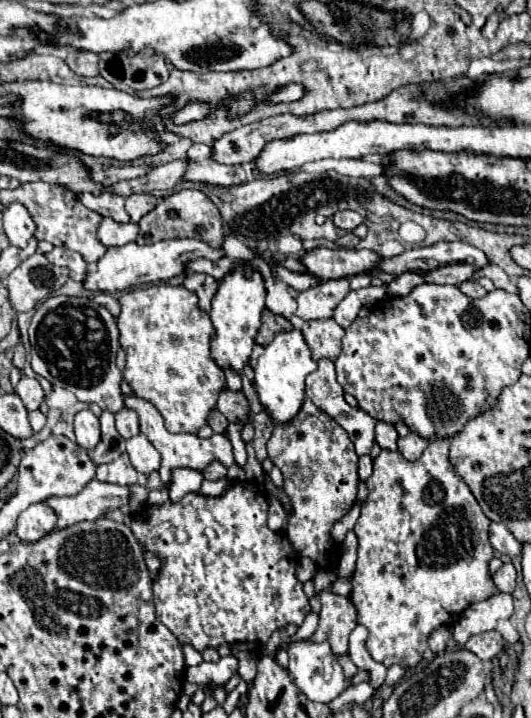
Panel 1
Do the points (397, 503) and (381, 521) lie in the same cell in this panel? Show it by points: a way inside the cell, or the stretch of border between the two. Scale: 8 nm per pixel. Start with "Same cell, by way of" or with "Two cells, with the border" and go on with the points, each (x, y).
Same cell, by way of (391, 514)

